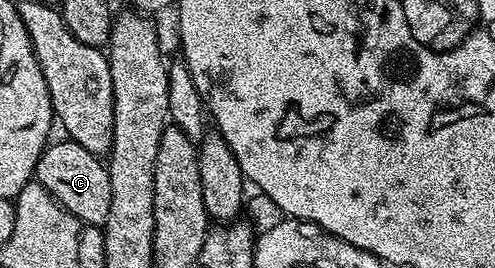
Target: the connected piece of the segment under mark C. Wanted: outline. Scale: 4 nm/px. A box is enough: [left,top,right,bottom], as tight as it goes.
[35,140,111,226]

